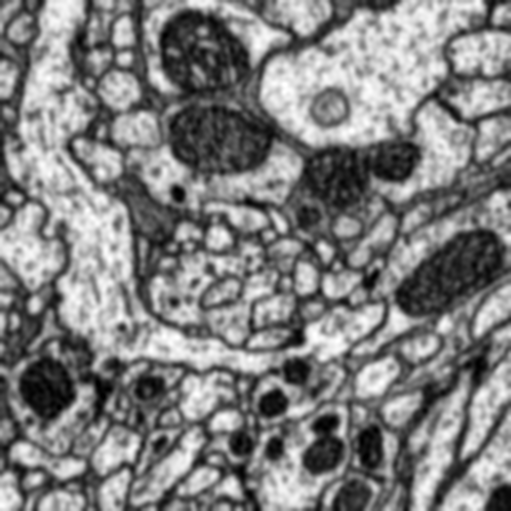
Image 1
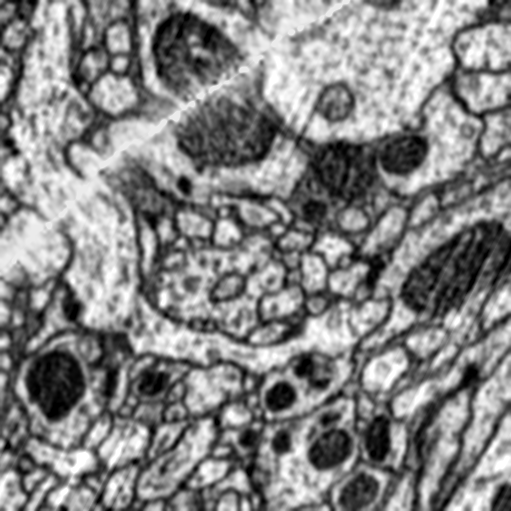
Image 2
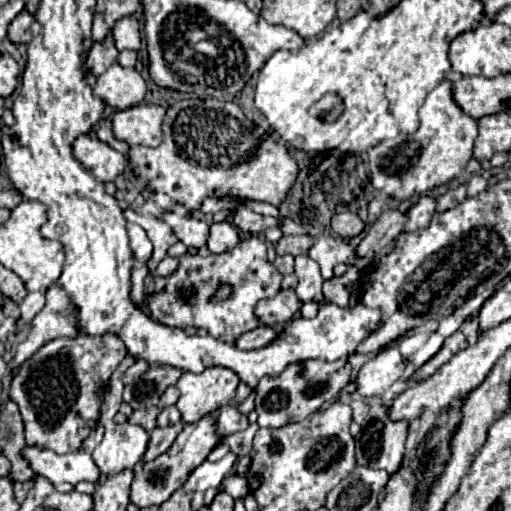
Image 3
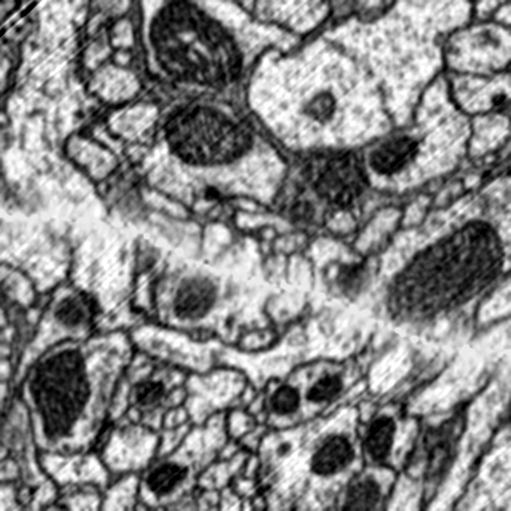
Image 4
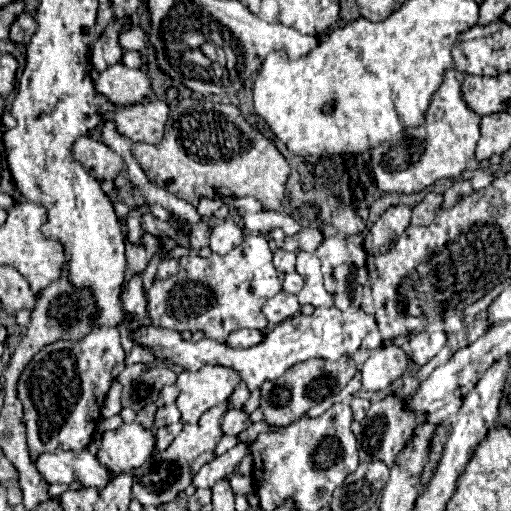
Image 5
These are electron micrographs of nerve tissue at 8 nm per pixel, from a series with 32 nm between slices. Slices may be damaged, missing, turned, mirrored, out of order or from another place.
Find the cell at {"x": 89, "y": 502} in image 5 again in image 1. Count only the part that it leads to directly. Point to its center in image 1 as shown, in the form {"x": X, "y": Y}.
{"x": 70, "y": 507}

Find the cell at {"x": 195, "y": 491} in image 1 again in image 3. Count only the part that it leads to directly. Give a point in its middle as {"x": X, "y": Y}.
{"x": 209, "y": 476}

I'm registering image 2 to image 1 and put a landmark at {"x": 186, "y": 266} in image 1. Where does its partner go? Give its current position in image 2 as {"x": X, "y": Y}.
{"x": 192, "y": 261}

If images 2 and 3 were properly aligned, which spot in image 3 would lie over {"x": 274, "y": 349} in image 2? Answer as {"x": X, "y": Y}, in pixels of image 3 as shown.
{"x": 268, "y": 354}

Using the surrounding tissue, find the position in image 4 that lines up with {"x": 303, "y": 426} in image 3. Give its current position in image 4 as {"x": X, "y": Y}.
{"x": 310, "y": 428}

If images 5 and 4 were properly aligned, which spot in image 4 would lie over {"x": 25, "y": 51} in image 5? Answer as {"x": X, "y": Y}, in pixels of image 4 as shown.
{"x": 18, "y": 49}

